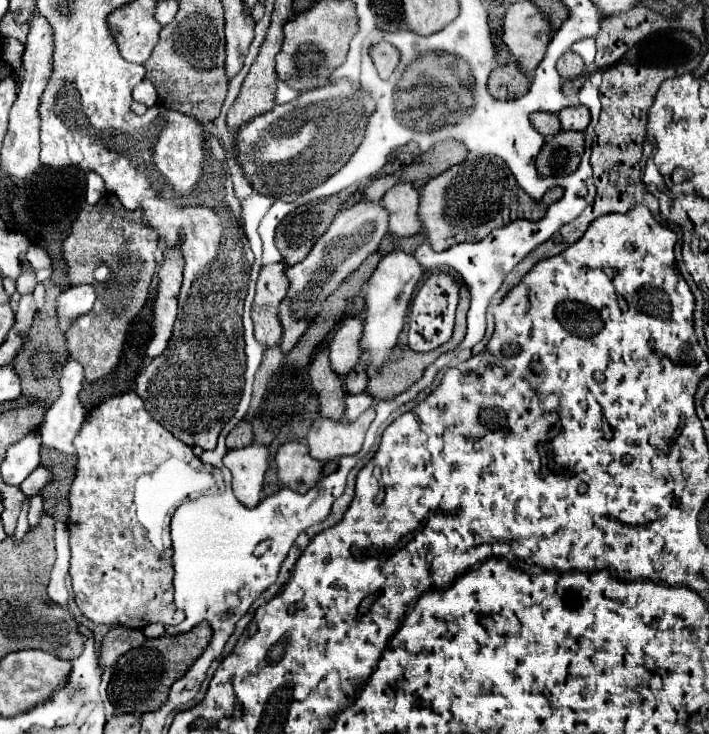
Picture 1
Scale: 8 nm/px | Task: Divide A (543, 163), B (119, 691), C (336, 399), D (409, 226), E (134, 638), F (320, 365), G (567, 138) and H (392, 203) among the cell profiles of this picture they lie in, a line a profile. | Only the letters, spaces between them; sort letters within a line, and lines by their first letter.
A G
B
C F
D H
E

